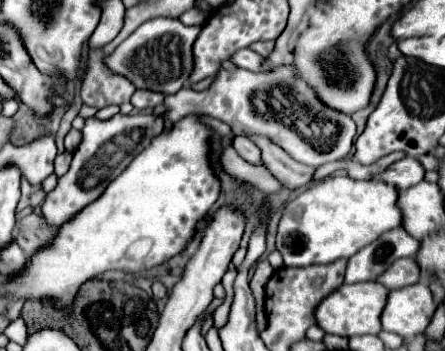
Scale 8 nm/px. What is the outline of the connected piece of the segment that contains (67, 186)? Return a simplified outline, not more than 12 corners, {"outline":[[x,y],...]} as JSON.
{"outline":[[158,115],[86,119],[72,165],[46,195],[60,227],[102,195],[164,129]]}

